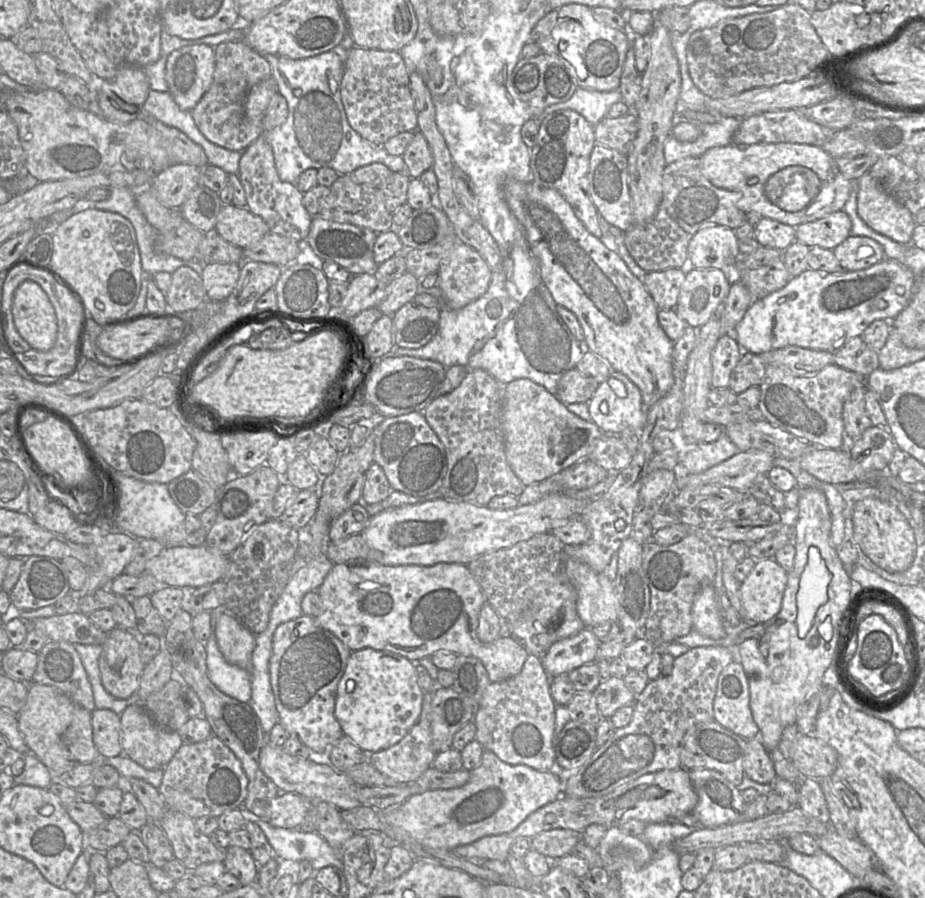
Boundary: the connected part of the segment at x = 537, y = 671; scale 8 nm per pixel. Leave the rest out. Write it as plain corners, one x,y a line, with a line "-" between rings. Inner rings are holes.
529,655
518,675
501,682
491,682
482,694
473,722
476,725
475,739
484,750
493,752
509,765
522,764
541,772
548,772
555,770
553,738
557,704
550,692
551,677
546,672
541,658

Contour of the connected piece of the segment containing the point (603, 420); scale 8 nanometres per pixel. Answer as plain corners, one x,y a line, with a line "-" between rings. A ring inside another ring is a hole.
611,371
608,377
619,380
626,391
626,396
619,398
608,384
608,378
597,386
596,391
588,402
591,421
594,422
605,435
617,435
625,429
642,431
645,421
645,409
641,393
625,375
-
601,402
608,403
608,411
602,414

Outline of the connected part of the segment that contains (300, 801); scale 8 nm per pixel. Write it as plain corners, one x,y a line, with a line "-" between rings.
279,793
269,803
267,822
274,827
295,830
308,810
310,802
306,798
294,793

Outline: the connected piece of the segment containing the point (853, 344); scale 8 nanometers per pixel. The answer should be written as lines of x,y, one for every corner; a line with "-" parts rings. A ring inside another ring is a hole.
860,336
854,337
834,352
834,364
867,377
879,367
878,352
868,347

